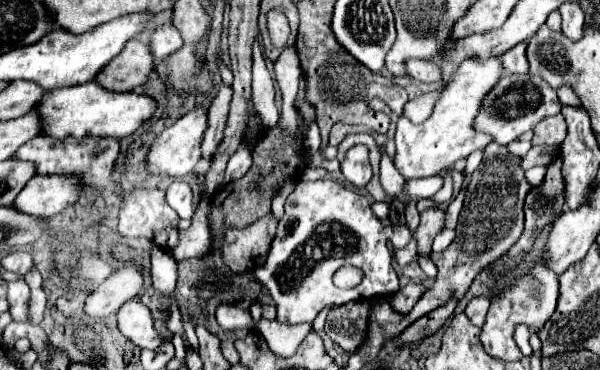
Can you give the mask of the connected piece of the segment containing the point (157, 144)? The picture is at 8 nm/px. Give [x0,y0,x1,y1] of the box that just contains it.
[146,108,206,178]

